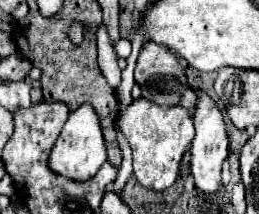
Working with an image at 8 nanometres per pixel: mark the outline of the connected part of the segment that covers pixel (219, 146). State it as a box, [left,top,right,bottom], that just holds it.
[190,89,228,193]

